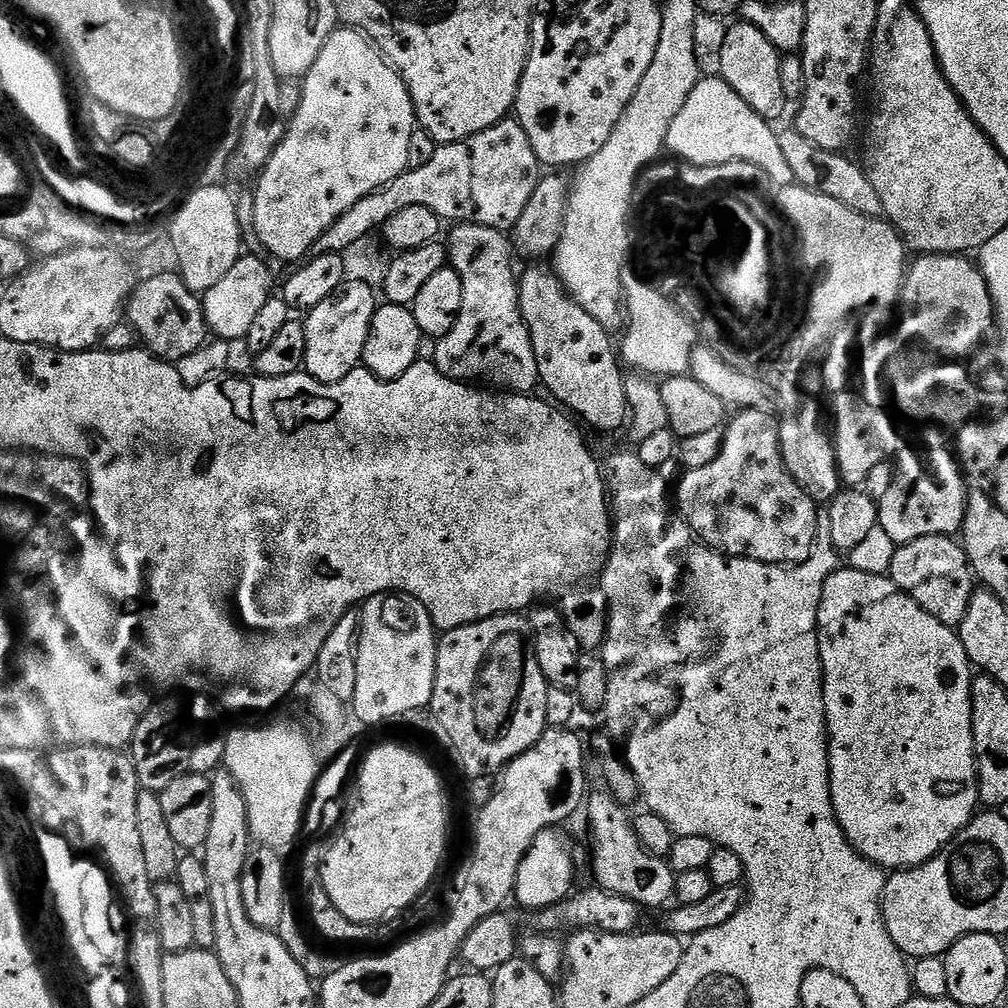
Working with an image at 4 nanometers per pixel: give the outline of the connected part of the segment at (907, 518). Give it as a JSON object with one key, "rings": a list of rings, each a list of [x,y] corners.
{"rings":[[[932,448],[929,452],[904,452],[901,451],[899,455],[895,457],[894,467],[896,473],[894,474],[894,482],[890,482],[890,491],[886,493],[886,498],[882,498],[878,503],[880,505],[880,522],[878,527],[882,530],[886,530],[886,534],[890,534],[890,538],[896,543],[897,546],[902,544],[909,544],[914,542],[918,538],[930,538],[931,536],[950,536],[955,537],[957,533],[964,527],[964,511],[968,505],[968,494],[970,491],[969,485],[964,485],[966,481],[965,473],[962,471],[957,457],[953,455],[951,451],[948,452],[944,448]]]}

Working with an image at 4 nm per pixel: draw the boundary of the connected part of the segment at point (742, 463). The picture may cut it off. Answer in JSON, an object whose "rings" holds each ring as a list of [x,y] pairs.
{"rings":[[[763,407],[758,408],[741,408],[735,413],[736,416],[727,421],[724,428],[724,441],[722,442],[722,450],[718,454],[718,458],[714,458],[714,462],[710,462],[710,466],[701,466],[698,470],[687,470],[683,473],[684,477],[680,480],[680,485],[674,488],[674,508],[681,520],[688,525],[688,528],[694,533],[700,543],[707,544],[714,552],[719,552],[721,556],[737,556],[738,558],[746,558],[754,562],[762,562],[763,564],[778,564],[781,566],[791,566],[793,564],[804,564],[812,553],[812,548],[816,545],[816,518],[818,515],[817,501],[811,500],[802,490],[802,486],[798,486],[798,482],[794,482],[794,478],[790,474],[790,470],[786,470],[786,462],[782,458],[782,450],[780,449],[780,426],[777,417],[771,416],[770,413],[764,412]]]}

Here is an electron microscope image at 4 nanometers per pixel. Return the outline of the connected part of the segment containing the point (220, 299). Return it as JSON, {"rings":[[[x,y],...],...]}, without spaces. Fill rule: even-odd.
{"rings":[[[241,255],[240,259],[234,262],[234,266],[210,287],[208,292],[203,293],[204,321],[208,323],[209,333],[215,339],[243,341],[250,334],[250,325],[254,323],[255,316],[274,295],[275,288],[272,287],[275,286],[276,280],[272,277],[272,268],[267,264],[269,261],[263,255],[260,256]]]}

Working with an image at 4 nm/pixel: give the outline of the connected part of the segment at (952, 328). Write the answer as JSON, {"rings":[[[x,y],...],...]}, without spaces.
{"rings":[[[920,254],[915,257],[916,261],[907,265],[904,273],[904,286],[900,289],[900,298],[898,301],[898,316],[900,312],[900,332],[908,340],[917,340],[920,344],[925,344],[928,348],[933,348],[936,352],[941,352],[941,357],[944,358],[965,358],[971,357],[973,352],[980,346],[978,345],[982,340],[988,336],[994,328],[994,313],[991,300],[990,290],[987,288],[987,284],[984,281],[983,274],[980,272],[979,267],[975,263],[972,264],[967,255],[964,254]]]}

